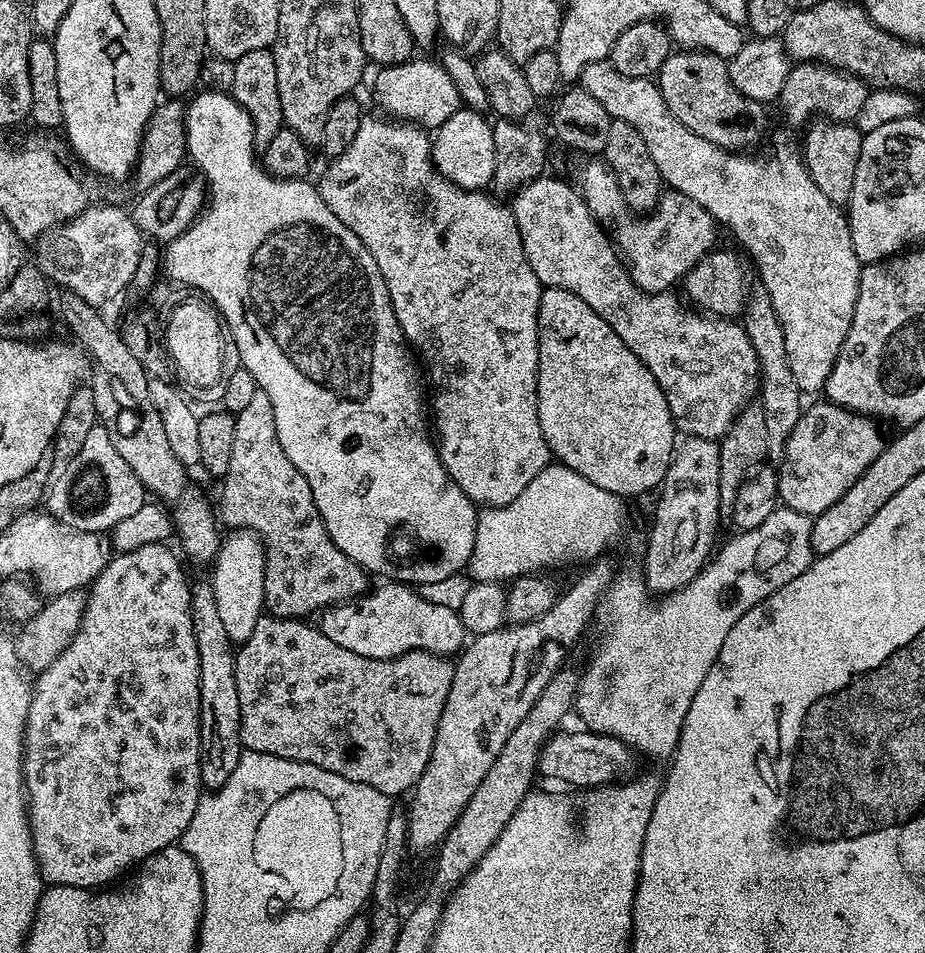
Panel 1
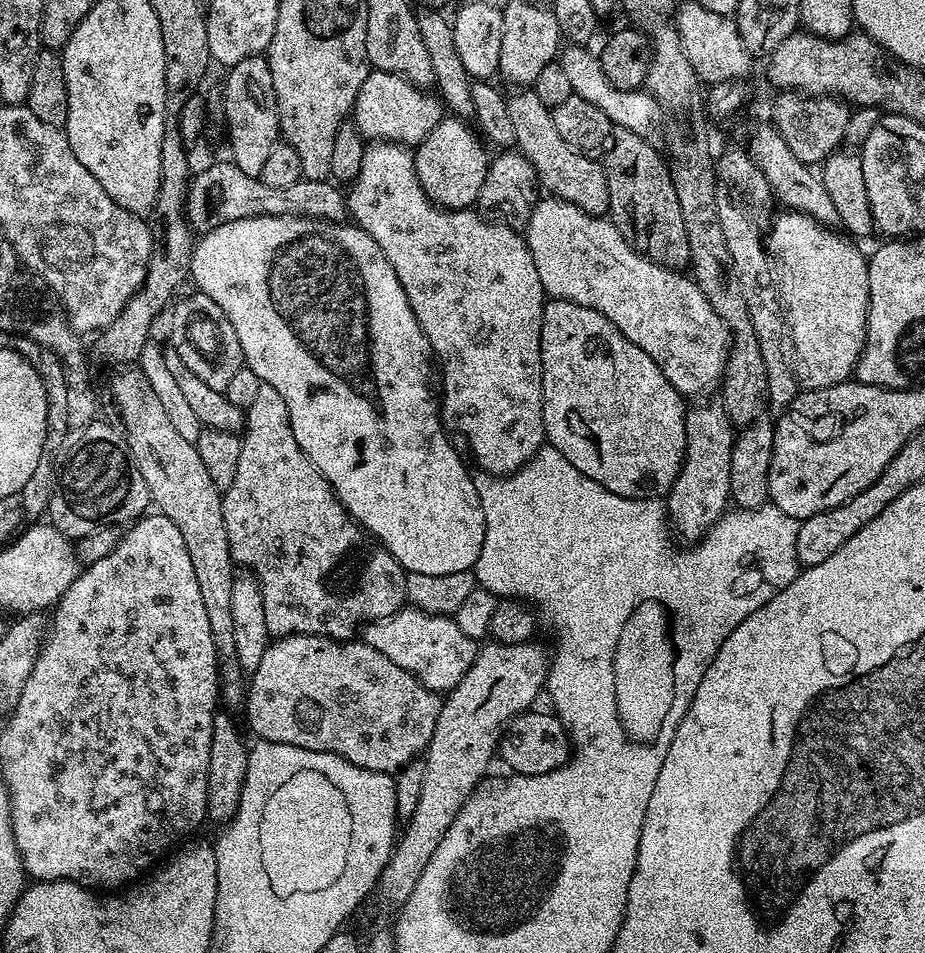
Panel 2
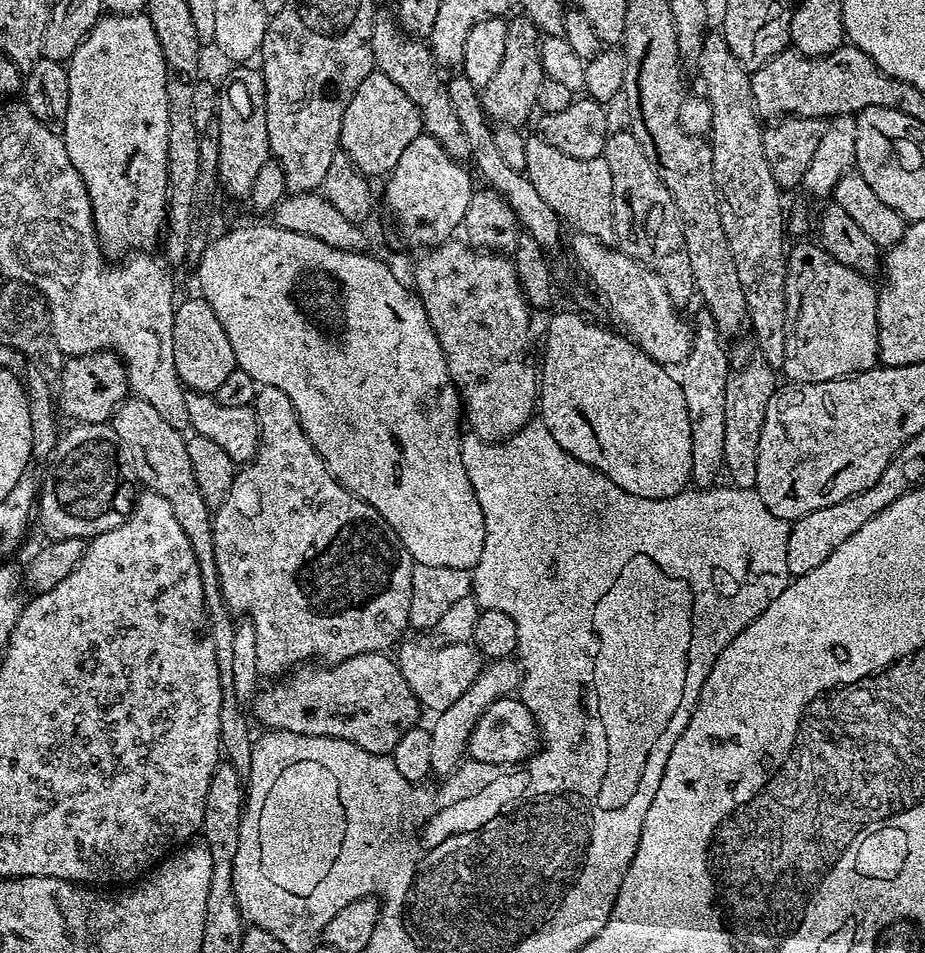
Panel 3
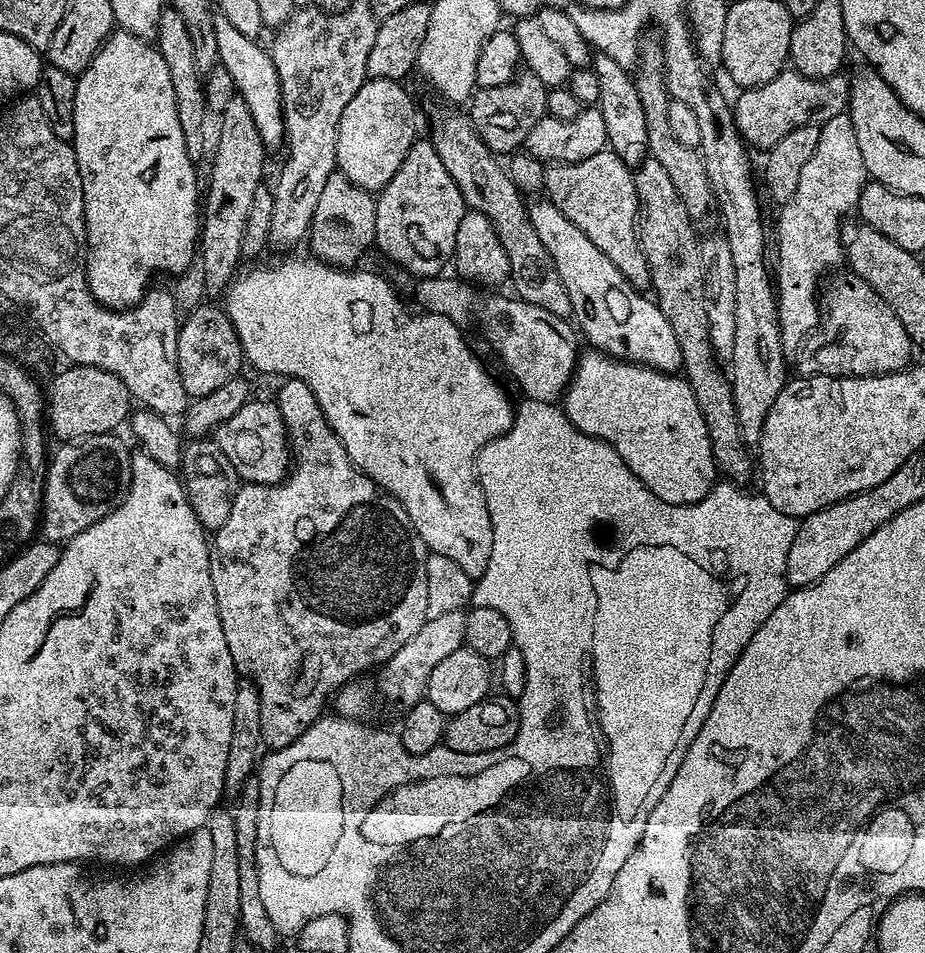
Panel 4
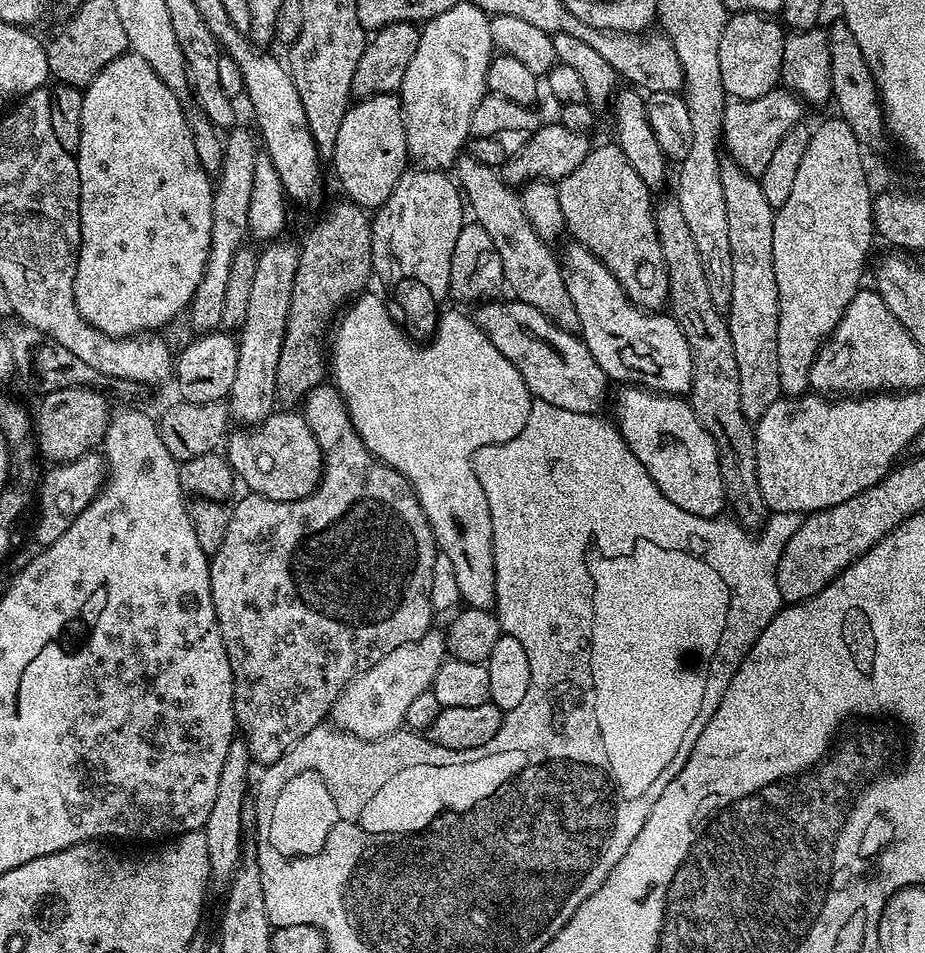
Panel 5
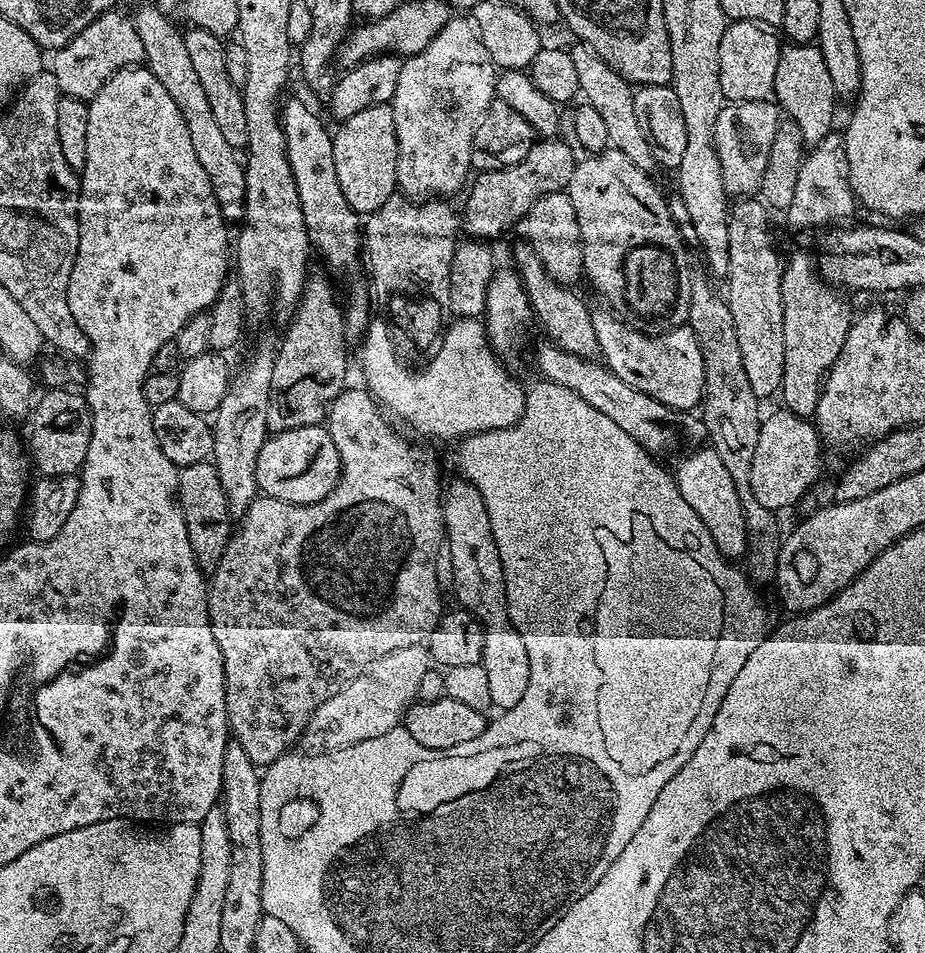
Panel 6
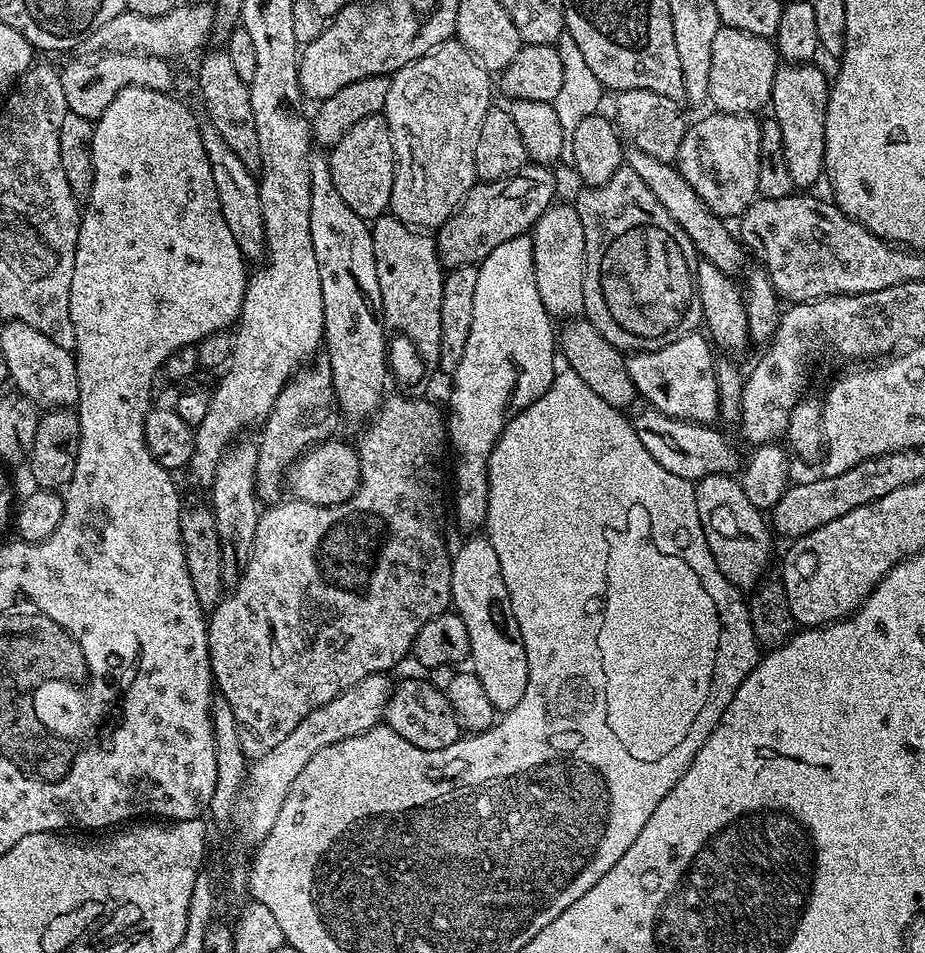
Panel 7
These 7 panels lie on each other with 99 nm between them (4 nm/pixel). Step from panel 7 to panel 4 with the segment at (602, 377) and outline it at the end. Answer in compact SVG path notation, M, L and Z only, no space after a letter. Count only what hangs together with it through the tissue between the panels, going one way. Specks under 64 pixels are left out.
M436 102L436 105L428 112L428 124L432 127L430 139L434 150L438 150L438 158L442 158L442 166L446 166L446 174L454 178L458 190L462 194L465 205L473 212L481 212L490 218L494 230L498 234L498 240L502 242L502 250L506 250L506 258L510 258L510 284L516 287L515 295L521 300L530 302L534 306L542 306L542 310L550 310L550 314L568 318L572 316L570 306L570 294L566 294L566 286L562 286L562 278L558 278L558 270L554 267L554 258L550 258L550 250L542 246L534 226L528 217L528 204L520 189L510 182L508 169L500 164L497 157L482 142L482 138L474 130L471 115L460 113L459 107L447 102Z

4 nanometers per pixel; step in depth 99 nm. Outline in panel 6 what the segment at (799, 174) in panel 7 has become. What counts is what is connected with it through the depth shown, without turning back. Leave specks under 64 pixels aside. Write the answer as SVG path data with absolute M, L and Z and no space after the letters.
M785 43L778 54L778 71L774 74L775 103L780 105L781 113L795 122L802 132L805 145L814 146L822 138L833 135L832 119L836 116L838 97L834 82L830 82L830 73L826 70L826 61L815 43Z

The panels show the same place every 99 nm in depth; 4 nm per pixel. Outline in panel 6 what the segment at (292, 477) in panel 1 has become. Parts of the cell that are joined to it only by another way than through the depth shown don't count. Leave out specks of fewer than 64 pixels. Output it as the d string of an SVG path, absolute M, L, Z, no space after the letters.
M345 387L344 392L334 398L326 417L328 433L330 438L334 438L334 446L338 446L340 455L340 480L336 483L336 489L322 498L322 502L306 505L287 504L263 494L257 495L228 540L222 562L218 562L216 569L210 573L208 617L214 630L214 642L218 642L218 650L222 650L230 736L238 742L238 746L242 746L242 750L246 750L250 762L258 766L270 765L279 756L285 755L295 745L292 743L295 740L297 743L303 737L314 710L318 710L318 706L322 706L326 698L334 698L334 694L338 694L342 686L354 682L354 678L358 678L358 674L378 662L378 658L394 650L406 650L406 646L424 644L442 615L442 589L435 574L435 554L446 541L440 464L430 449L419 448L418 445L403 440L388 425L389 417L382 411L381 405L373 400L371 392L363 387L352 387Z

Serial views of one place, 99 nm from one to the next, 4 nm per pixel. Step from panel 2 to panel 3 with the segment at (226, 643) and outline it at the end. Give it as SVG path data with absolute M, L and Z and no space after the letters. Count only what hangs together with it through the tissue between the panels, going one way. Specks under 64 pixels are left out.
M139 398L125 400L120 405L118 411L116 411L115 416L112 417L110 423L113 430L118 434L118 438L122 438L122 442L126 442L126 446L130 450L130 458L136 467L139 483L145 489L162 494L174 506L174 516L178 518L178 524L186 530L186 536L190 538L190 546L194 550L194 558L198 558L198 570L202 574L204 606L208 609L208 629L212 634L220 677L222 678L222 698L224 701L222 702L220 750L226 763L234 766L234 770L238 770L238 774L247 782L250 778L250 758L252 757L254 731L252 732L251 726L248 725L250 718L246 713L245 705L234 694L234 634L236 633L237 621L234 619L234 613L224 605L222 586L218 580L218 566L215 562L214 538L212 537L214 512L213 509L209 508L206 498L202 498L202 490L198 488L198 482L194 476L194 466L190 466L190 454L186 454L188 442L185 433L179 428L170 426L170 422L166 422L166 418L162 418L162 414L158 414L158 410L154 410L154 406L150 406L150 402Z

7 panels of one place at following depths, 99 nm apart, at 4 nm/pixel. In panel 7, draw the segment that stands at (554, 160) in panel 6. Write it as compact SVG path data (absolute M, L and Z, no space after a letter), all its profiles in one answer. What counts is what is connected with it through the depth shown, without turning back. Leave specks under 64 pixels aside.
M529 163L507 180L477 182L464 196L464 202L435 233L436 249L445 269L479 265L502 242L531 233L533 226L552 207L556 196L556 176L551 167Z

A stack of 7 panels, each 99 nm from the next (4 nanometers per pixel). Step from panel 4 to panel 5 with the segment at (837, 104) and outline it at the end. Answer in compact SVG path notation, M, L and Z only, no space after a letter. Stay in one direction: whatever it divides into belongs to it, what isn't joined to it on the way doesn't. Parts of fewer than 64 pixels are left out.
M777 86L770 94L762 94L762 98L729 99L724 105L722 142L727 153L729 150L732 154L731 163L746 170L746 174L760 177L766 170L766 165L770 163L774 150L778 150L778 142L786 138L786 134L794 125L801 123L803 116L800 115L804 111L806 108L800 97L783 86Z

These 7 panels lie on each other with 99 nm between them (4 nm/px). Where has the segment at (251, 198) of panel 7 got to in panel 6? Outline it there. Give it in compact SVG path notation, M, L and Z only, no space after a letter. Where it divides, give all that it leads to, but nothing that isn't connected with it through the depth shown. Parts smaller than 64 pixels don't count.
M140 8L134 15L134 23L138 38L142 38L144 47L144 64L162 82L166 94L174 98L178 110L182 110L182 118L186 118L186 130L190 130L190 142L194 146L194 154L206 170L206 178L210 178L210 186L214 190L214 198L218 198L218 206L222 210L225 221L235 222L244 219L244 203L246 202L246 174L241 153L230 142L226 142L218 121L210 110L210 102L202 90L202 82L198 82L198 74L194 71L190 54L186 50L184 32L172 25L172 20L164 12L156 8Z

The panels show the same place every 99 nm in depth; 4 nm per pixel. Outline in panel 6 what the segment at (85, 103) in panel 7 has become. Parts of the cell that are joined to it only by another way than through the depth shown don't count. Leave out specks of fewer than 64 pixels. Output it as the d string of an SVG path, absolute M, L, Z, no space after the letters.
M116 11L102 13L90 26L86 26L86 30L82 30L82 34L51 53L50 70L54 78L58 78L58 86L63 95L90 101L121 68L144 64L144 47L142 38L138 38L135 23Z

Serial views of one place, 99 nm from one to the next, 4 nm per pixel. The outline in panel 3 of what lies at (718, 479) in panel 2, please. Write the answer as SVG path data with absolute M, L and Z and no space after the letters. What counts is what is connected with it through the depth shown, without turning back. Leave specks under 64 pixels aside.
M701 310L694 319L692 350L678 372L682 392L686 394L686 408L692 426L692 484L697 489L711 488L725 471L724 447L728 425L730 377L734 368L728 365L725 337L716 327L711 313Z

